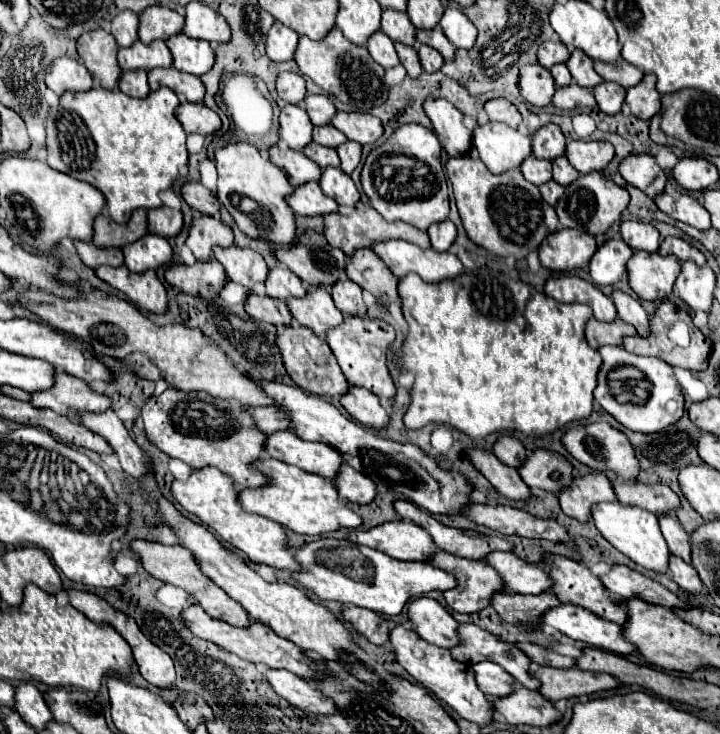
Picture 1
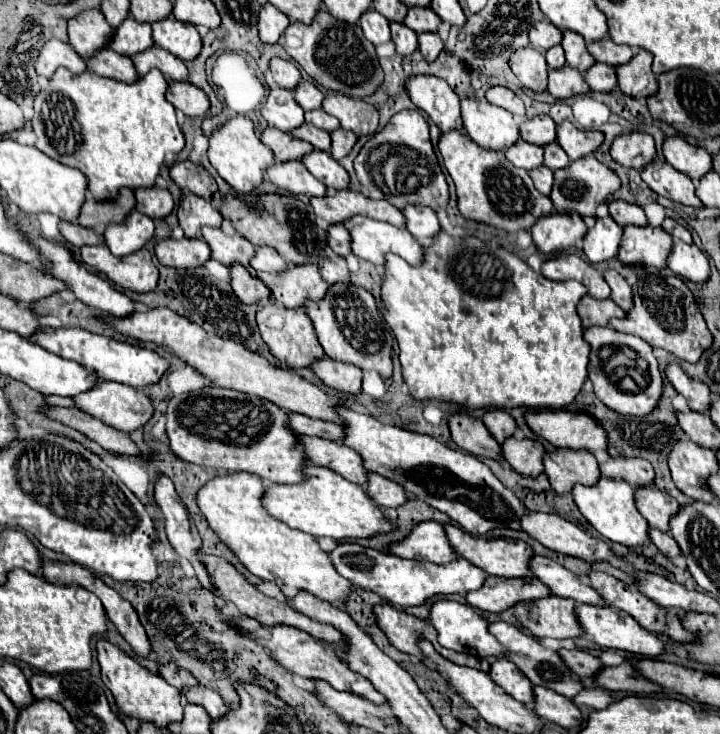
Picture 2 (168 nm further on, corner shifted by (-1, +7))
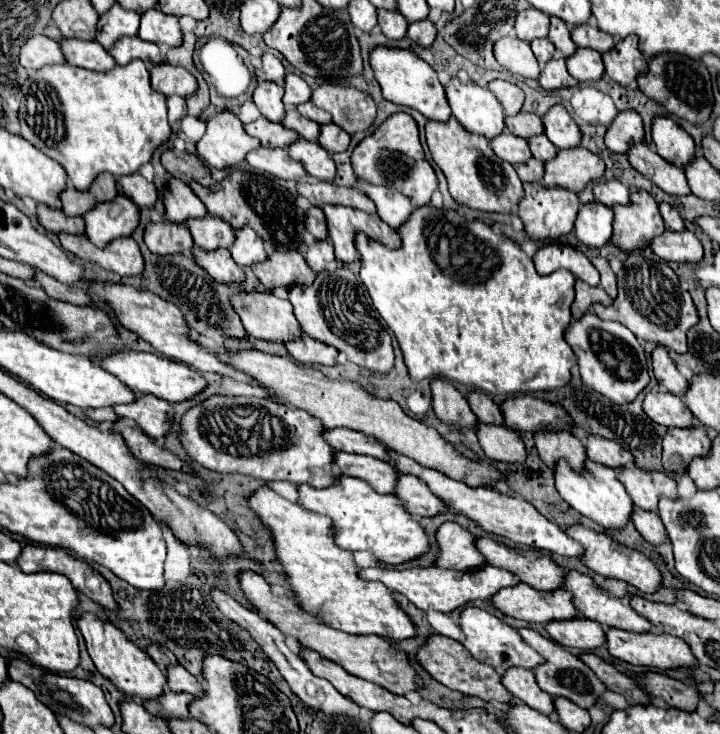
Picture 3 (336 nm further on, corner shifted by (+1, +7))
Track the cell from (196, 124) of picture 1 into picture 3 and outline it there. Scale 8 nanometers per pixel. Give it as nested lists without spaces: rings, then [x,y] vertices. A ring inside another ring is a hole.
[[[171,64],[155,66],[151,70],[151,84],[157,92],[161,92],[167,98],[169,96],[189,98],[197,92],[197,80],[185,68]]]

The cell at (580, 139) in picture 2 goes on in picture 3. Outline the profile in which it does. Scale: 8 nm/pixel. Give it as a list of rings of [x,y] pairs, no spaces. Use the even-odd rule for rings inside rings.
[[[553,106],[545,118],[545,134],[549,136],[549,140],[559,148],[559,150],[567,150],[567,148],[577,148],[581,146],[581,130],[579,126],[571,120],[569,112],[563,106]]]

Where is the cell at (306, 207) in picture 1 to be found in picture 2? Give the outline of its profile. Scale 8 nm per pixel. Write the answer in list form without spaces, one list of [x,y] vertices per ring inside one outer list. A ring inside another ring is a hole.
[[[301,160],[275,162],[267,168],[267,176],[275,186],[279,186],[281,190],[291,192],[291,194],[325,196],[325,192],[327,192],[327,188],[307,172],[307,168],[301,164]]]

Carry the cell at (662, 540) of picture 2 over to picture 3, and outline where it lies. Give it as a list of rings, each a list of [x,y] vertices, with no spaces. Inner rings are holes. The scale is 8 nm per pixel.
[[[633,508],[633,516],[631,516],[635,528],[639,530],[639,534],[653,546],[659,546],[667,540],[667,532],[663,528],[663,522],[659,520],[657,512],[647,512],[641,508]]]

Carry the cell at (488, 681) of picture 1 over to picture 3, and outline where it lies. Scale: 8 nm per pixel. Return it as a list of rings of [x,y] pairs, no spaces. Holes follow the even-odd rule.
[[[507,668],[507,672],[503,674],[503,686],[511,692],[511,696],[515,696],[515,700],[527,704],[529,708],[541,714],[553,712],[553,698],[537,686],[531,670]]]

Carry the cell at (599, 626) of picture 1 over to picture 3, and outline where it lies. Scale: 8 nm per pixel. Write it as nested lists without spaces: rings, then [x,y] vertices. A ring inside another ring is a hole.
[[[603,628],[605,630],[605,644],[611,656],[625,660],[635,666],[647,666],[655,670],[667,670],[667,668],[677,668],[677,666],[695,666],[697,660],[691,654],[689,646],[671,634],[657,634],[657,632],[627,632],[619,628]]]

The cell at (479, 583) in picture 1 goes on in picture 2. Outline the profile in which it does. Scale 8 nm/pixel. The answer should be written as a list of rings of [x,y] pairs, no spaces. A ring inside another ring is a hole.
[[[489,576],[485,580],[485,588],[479,588],[477,592],[467,594],[467,602],[473,608],[485,610],[485,612],[503,612],[513,608],[519,602],[533,602],[539,598],[551,596],[551,590],[537,578],[529,580],[509,580],[509,578],[497,578]]]

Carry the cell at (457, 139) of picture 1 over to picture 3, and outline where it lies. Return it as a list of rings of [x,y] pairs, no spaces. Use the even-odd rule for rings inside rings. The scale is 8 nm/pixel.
[[[375,48],[371,52],[371,66],[375,70],[375,78],[381,84],[383,96],[395,104],[409,106],[419,110],[427,120],[439,120],[445,122],[451,118],[451,106],[445,96],[445,88],[437,80],[437,74],[431,66],[427,66],[419,56],[407,50],[395,50],[395,48]]]

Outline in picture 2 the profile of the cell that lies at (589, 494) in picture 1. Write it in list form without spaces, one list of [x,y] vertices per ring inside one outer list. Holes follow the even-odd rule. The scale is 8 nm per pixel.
[[[557,448],[543,456],[543,466],[557,494],[571,492],[573,484],[593,486],[601,478],[599,464],[587,450]]]

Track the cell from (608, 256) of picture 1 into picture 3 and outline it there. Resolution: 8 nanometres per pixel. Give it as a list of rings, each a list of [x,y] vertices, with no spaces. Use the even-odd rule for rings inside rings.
[[[599,202],[585,204],[579,210],[579,216],[575,220],[577,240],[589,248],[601,248],[611,238],[611,224],[613,224],[611,208],[599,204]]]

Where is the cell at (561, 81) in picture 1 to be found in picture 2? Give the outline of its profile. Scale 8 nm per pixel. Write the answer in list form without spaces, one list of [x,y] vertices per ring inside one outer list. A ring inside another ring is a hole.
[[[553,46],[545,52],[547,58],[547,66],[549,68],[563,68],[565,66],[565,52],[561,46]]]

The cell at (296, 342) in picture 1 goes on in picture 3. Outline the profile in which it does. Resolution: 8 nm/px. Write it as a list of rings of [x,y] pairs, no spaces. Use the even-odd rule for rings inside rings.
[[[241,292],[231,298],[231,304],[245,330],[259,340],[287,344],[287,340],[299,340],[299,336],[305,336],[293,316],[291,302],[285,298],[275,294]]]

